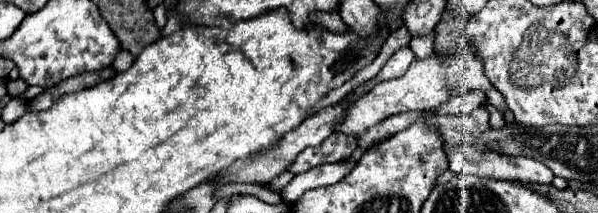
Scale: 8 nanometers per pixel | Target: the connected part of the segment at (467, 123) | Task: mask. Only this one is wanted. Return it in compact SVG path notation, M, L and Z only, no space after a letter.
M482 107L474 109L472 115L468 117L434 117L432 119L434 125L438 129L442 129L442 137L444 137L444 151L448 157L448 165L450 171L466 175L478 175L478 177L492 177L492 179L506 179L506 181L524 181L524 183L552 183L554 173L538 163L536 159L526 159L526 157L506 157L500 155L496 151L482 151L476 143L476 135L482 133L484 129L488 129L488 111L484 111Z

